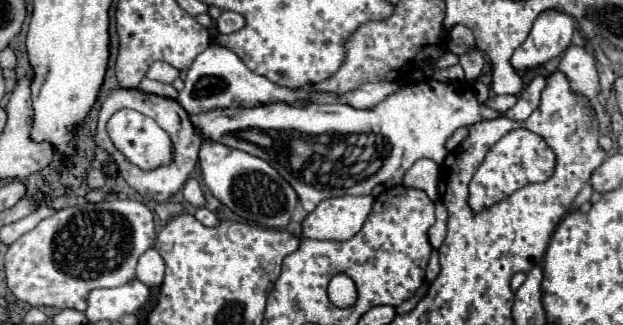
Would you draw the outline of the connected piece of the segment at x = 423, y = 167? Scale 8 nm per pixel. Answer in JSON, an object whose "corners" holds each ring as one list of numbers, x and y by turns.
{"corners":[[419,159,403,177,405,187,415,187,427,193,431,201,437,201,437,179,439,179,439,165,431,159]]}

